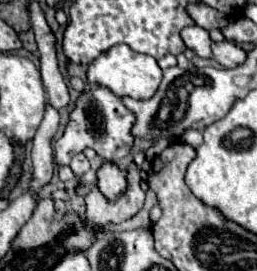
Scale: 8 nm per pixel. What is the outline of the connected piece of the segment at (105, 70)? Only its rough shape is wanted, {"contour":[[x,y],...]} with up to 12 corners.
{"contour":[[114,45],[88,81],[120,97],[150,99],[162,69],[156,59]]}

